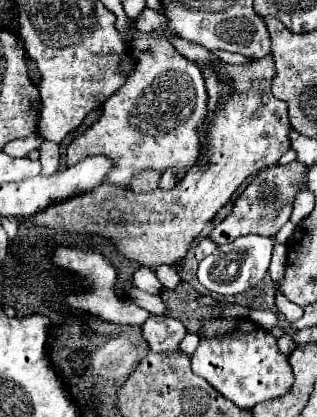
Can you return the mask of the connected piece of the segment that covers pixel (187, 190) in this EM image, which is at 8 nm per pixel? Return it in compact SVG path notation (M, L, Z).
M169 37L169 41L175 45L175 49L179 49L179 53L183 57L193 61L199 69L213 69L217 73L223 73L223 75L227 75L227 79L223 79L223 83L227 87L229 87L229 83L233 85L233 93L225 95L219 109L213 111L213 117L209 121L205 149L197 161L197 165L185 175L185 179L181 183L177 183L169 191L157 187L147 193L131 193L131 191L117 189L115 185L101 185L101 187L93 189L91 193L87 193L87 197L73 197L61 205L49 207L37 215L27 217L27 219L33 219L35 225L39 225L39 227L47 227L47 229L55 229L55 231L101 233L101 235L113 239L113 243L119 247L119 251L127 259L133 259L139 265L145 265L149 269L155 269L159 265L175 265L179 259L183 259L187 255L191 241L203 231L203 227L215 217L215 213L229 201L229 197L235 193L235 189L249 175L275 165L279 161L279 157L285 151L289 151L289 147L291 147L291 143L289 143L291 123L287 119L287 105L285 105L285 101L275 99L269 89L271 77L275 73L275 63L273 63L271 55L261 57L261 59L253 59L243 65L231 65L231 63L223 63L211 51L205 51L203 47L193 45L191 41L187 41L187 43L177 41L177 37Z

